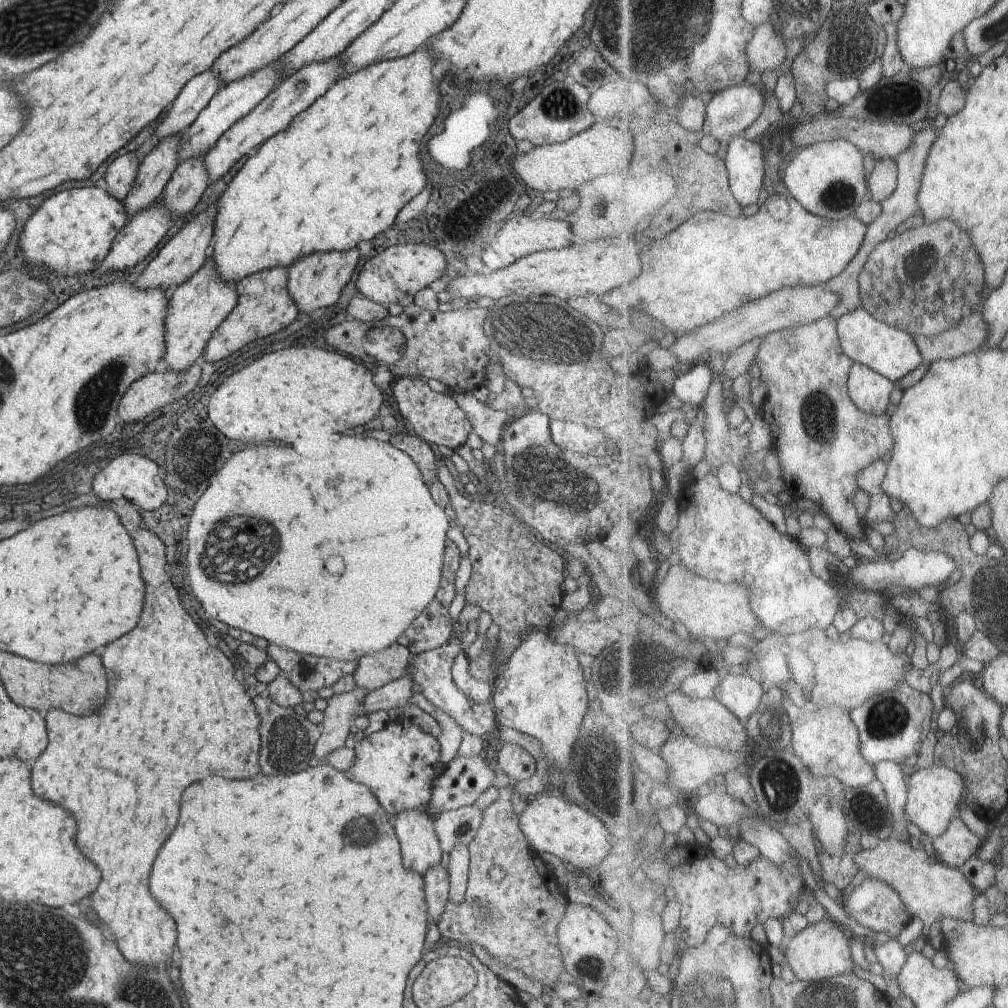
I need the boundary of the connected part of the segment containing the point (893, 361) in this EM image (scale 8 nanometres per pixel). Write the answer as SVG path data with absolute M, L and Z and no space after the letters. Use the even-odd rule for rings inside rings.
M861 307L838 320L838 331L844 351L857 363L869 365L879 374L899 382L914 373L927 362L916 338L907 331L877 320L867 309Z

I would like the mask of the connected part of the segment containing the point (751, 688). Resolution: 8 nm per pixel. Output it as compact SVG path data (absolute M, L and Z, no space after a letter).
M727 676L717 688L717 698L739 718L751 718L763 700L763 684L753 676Z

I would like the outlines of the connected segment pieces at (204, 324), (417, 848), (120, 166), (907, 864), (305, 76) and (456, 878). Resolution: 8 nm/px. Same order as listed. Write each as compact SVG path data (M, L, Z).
M209 246L207 258L197 272L194 272L183 284L176 286L167 294L166 311L162 322L164 332L164 353L162 354L166 370L181 373L187 370L202 355L203 347L217 325L235 306L235 282L223 282L215 273L210 259Z
M424 807L403 809L392 819L403 867L419 873L422 878L431 865L440 862L442 852L433 818L427 813Z
M133 152L117 157L106 167L100 184L109 196L123 200L133 184L138 166L139 161Z
M897 836L882 840L874 849L863 849L861 852L857 852L856 861L866 876L873 875L893 885L903 897L904 903L910 908L912 914L929 926L934 926L933 922L937 922L942 917L955 918L959 922L975 920L975 900L980 893L985 893L975 886L963 867L954 867L941 860L929 844L915 848L911 842L904 841Z
M338 56L322 63L302 66L297 72L281 80L273 90L266 94L247 114L237 119L206 152L203 159L208 185L219 180L226 172L230 172L240 164L243 156L247 156L253 148L265 142L270 136L281 132L289 126L296 114L305 110L315 102L337 79L343 76Z
M463 843L455 844L454 849L448 852L448 857L448 898L452 903L460 903L468 881L468 847Z

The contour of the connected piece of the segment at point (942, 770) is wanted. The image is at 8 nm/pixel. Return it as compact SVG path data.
M934 765L928 769L920 769L909 777L910 795L906 806L909 820L915 823L927 839L940 837L959 816L959 802L967 788L964 776L949 766Z

